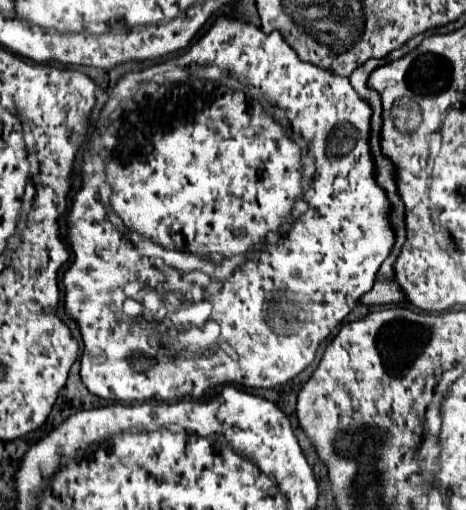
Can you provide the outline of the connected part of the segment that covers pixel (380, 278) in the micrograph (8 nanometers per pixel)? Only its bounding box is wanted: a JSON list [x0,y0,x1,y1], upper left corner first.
[359,223,405,305]

